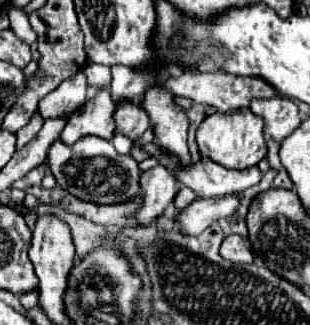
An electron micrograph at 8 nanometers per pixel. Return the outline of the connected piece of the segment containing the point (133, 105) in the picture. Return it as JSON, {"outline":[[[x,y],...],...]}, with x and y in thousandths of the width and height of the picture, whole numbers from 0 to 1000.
{"outline":[[[419,308],[374,314],[368,363],[374,363],[374,394],[419,431],[445,431],[484,388],[484,363],[471,357],[471,345],[458,345],[458,320]]]}

